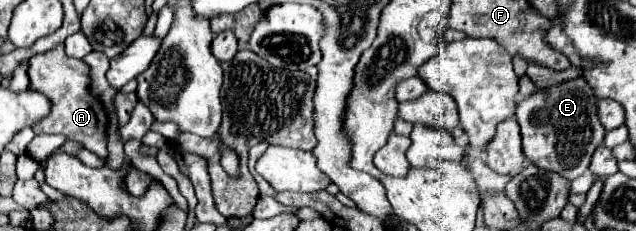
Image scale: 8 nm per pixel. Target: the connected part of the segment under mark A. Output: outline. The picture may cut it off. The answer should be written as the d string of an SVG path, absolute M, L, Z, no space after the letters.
M58 44L54 50L48 50L44 54L30 58L28 76L30 76L30 88L40 90L52 102L50 114L44 120L40 120L38 124L34 124L32 130L36 134L46 134L44 130L54 130L54 134L62 134L70 140L76 140L76 142L84 144L84 148L88 148L90 152L106 158L108 156L108 150L106 150L108 112L106 112L104 104L90 92L90 84L92 84L90 66L84 60L66 56L64 44Z

